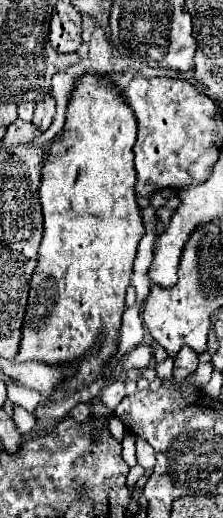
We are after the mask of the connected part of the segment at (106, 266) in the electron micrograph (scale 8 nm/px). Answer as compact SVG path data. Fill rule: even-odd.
M83 73L77 83L75 89L71 91L69 103L67 103L67 115L65 115L65 127L61 129L59 135L53 137L53 141L47 145L45 155L43 155L43 185L39 185L39 201L41 201L41 209L43 209L43 225L45 225L45 233L43 233L43 241L39 247L39 265L33 271L33 279L31 279L31 291L29 291L29 305L27 305L27 313L25 313L25 321L23 321L23 339L21 339L21 349L17 353L17 361L45 361L49 365L57 365L57 363L67 363L67 361L79 361L83 355L83 361L79 363L79 371L77 375L69 381L63 383L61 393L69 395L75 393L83 387L87 387L89 383L97 381L103 377L105 365L109 361L109 357L113 355L113 351L117 349L117 337L119 337L119 327L121 327L121 315L125 311L125 289L129 285L131 273L133 273L133 259L137 255L137 245L139 239L145 235L145 227L141 221L141 211L137 205L137 197L135 197L135 183L137 183L137 175L133 169L133 155L131 155L131 147L135 145L135 137L137 137L137 123L135 123L135 113L127 107L127 99L123 99L117 83L113 83L111 79L107 79L105 75L97 75L97 73ZM99 335L103 335L103 343L101 343L101 351L93 353L95 341L99 339Z

